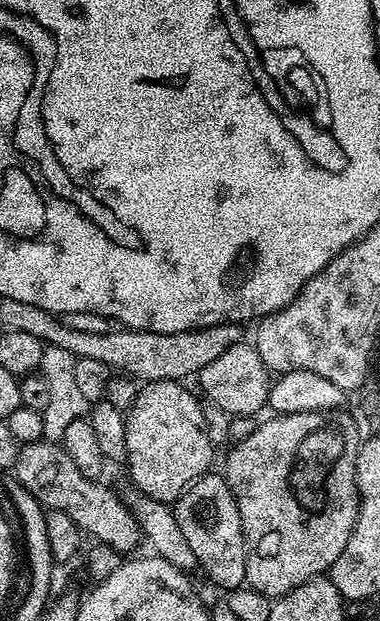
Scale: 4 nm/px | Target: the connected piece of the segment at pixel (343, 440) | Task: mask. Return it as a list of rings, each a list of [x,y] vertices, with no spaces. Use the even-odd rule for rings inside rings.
[[[346,408],[337,410],[317,410],[316,412],[292,412],[291,414],[274,414],[267,422],[259,421],[252,436],[233,443],[229,447],[230,455],[226,458],[224,477],[234,493],[236,508],[240,508],[240,524],[244,528],[246,541],[246,580],[245,585],[268,599],[283,598],[292,588],[304,584],[310,578],[325,575],[331,564],[344,552],[348,540],[354,531],[358,519],[358,485],[356,484],[356,456],[360,445],[358,426]]]

